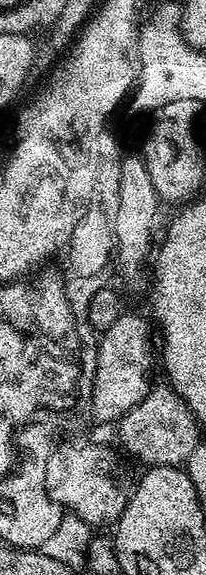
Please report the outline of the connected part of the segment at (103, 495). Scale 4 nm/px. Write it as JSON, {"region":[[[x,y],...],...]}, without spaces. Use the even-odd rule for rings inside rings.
{"region":[[[75,443],[72,447],[58,447],[48,454],[45,465],[43,485],[49,497],[70,514],[81,517],[81,521],[92,525],[114,524],[125,509],[129,494],[127,471],[119,460],[120,452],[110,451],[99,443]]]}

